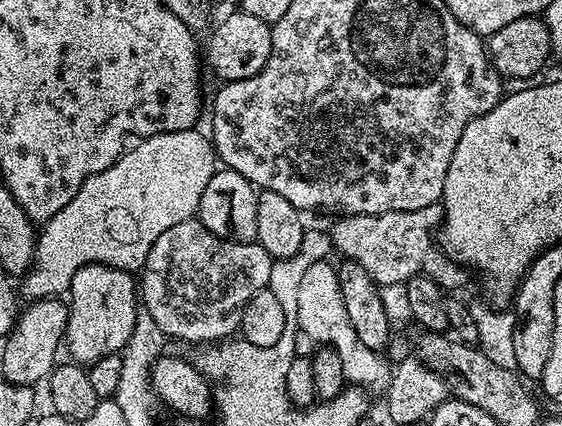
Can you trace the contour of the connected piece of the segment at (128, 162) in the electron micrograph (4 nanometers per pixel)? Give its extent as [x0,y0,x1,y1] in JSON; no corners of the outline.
[18,128,216,301]

